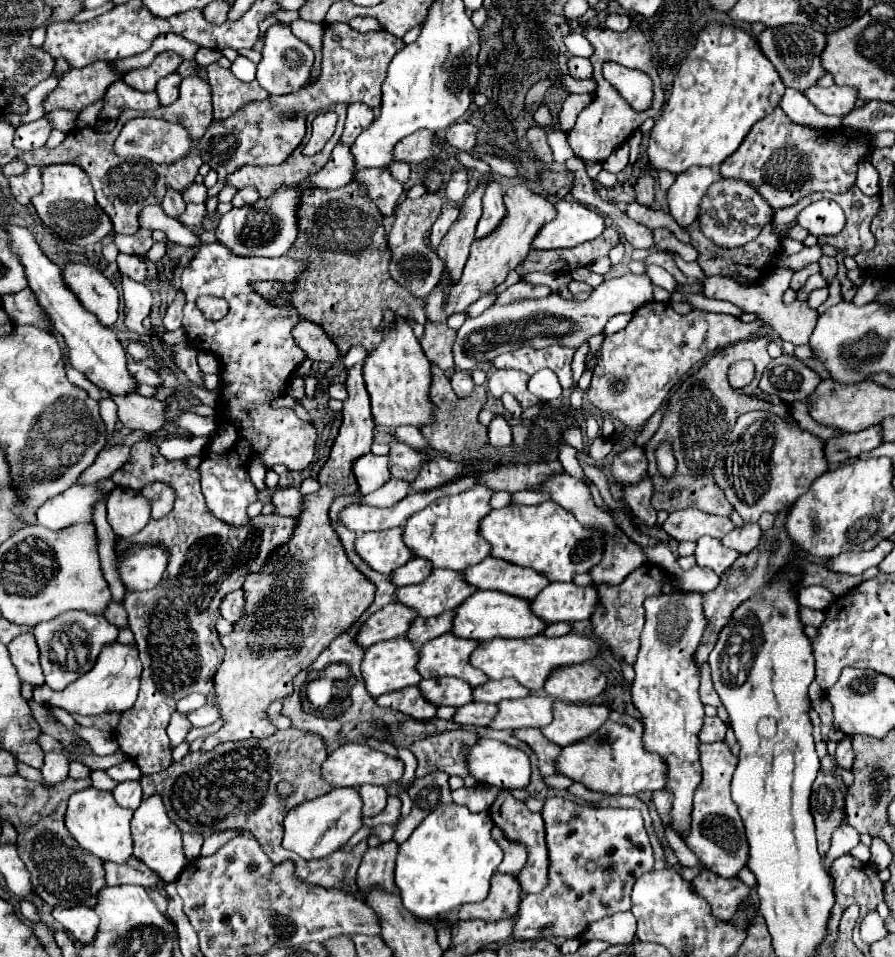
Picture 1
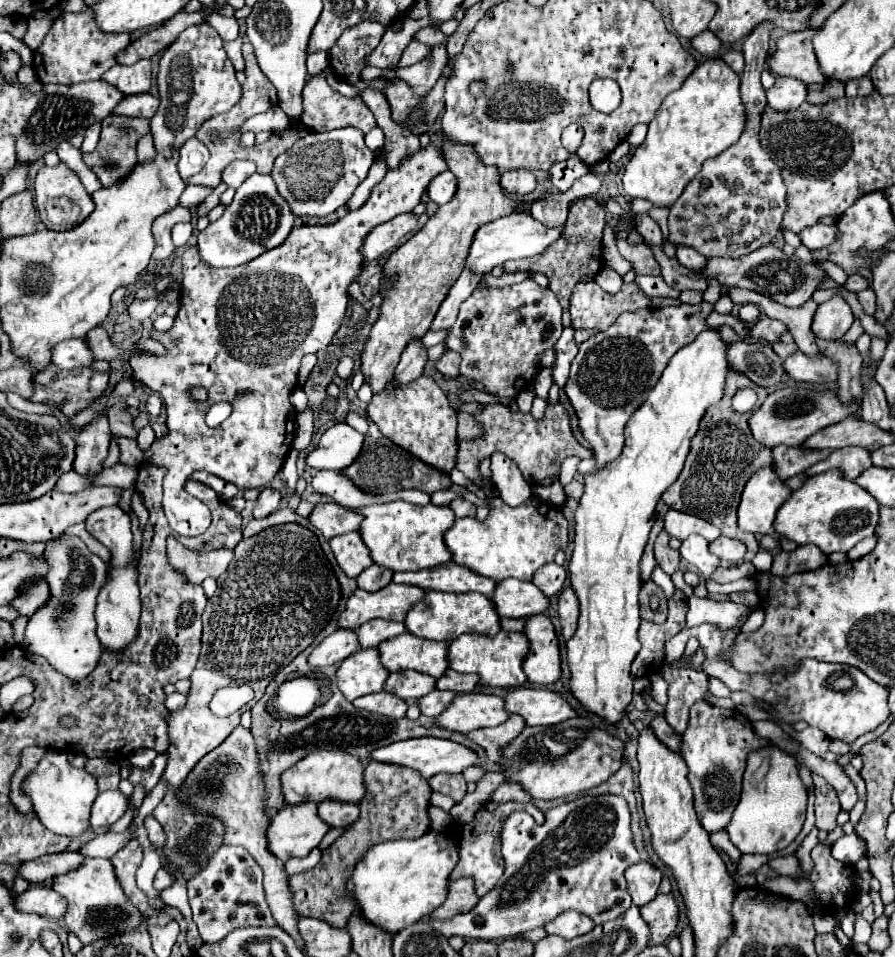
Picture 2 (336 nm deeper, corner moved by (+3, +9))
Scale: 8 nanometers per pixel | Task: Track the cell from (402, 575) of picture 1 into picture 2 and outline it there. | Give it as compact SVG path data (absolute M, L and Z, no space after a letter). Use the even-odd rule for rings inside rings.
M371 565L357 577L357 587L365 591L379 591L391 583L391 575L393 571L379 565Z

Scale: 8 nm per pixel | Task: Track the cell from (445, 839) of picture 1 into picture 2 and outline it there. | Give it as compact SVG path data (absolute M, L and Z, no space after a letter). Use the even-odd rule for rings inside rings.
M429 831L413 841L385 841L371 847L363 855L345 889L355 899L355 905L367 923L373 923L389 935L395 935L427 917L445 901L449 873L457 861L457 843L439 831Z

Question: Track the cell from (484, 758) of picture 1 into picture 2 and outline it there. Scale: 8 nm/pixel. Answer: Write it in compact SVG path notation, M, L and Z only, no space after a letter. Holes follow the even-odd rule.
M421 737L421 739L407 739L407 741L397 741L389 747L381 747L369 755L367 761L379 761L379 763L393 763L401 767L409 767L425 775L425 779L431 779L437 773L461 773L469 765L479 765L477 755L473 755L471 749L449 741L449 739L435 739L435 737Z

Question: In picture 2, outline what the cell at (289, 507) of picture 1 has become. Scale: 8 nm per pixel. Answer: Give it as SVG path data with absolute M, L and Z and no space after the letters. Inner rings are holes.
M273 487L261 489L259 499L255 503L255 509L253 509L253 517L263 519L263 517L275 513L277 507L279 507L279 501L281 501L281 493L277 489L273 489Z

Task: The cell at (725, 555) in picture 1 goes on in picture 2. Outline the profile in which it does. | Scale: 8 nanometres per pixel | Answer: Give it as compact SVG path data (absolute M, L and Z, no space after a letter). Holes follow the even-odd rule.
M691 535L691 537L687 537L687 539L681 543L681 547L679 547L681 557L683 557L687 563L695 565L705 579L707 579L707 577L715 571L715 567L719 565L719 557L715 557L713 553L709 553L707 545L709 545L709 543L707 543L701 535Z

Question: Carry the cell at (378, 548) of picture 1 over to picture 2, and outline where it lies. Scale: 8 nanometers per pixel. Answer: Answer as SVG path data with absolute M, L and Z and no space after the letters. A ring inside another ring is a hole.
M359 531L347 533L347 535L337 535L329 541L333 555L339 563L339 567L345 571L347 577L357 577L363 569L373 565L369 549L361 541Z

